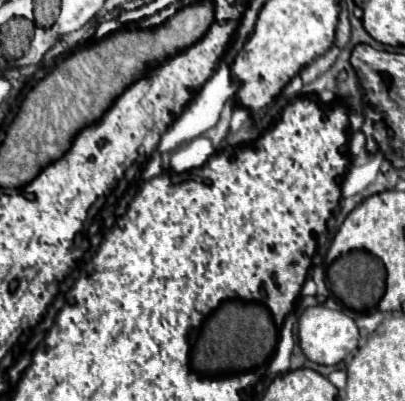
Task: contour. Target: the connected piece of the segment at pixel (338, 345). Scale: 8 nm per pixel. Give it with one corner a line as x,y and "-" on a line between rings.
311,306
299,318
299,346
303,354
317,364
339,364
357,350
359,330
351,316
341,310
331,310
327,306

